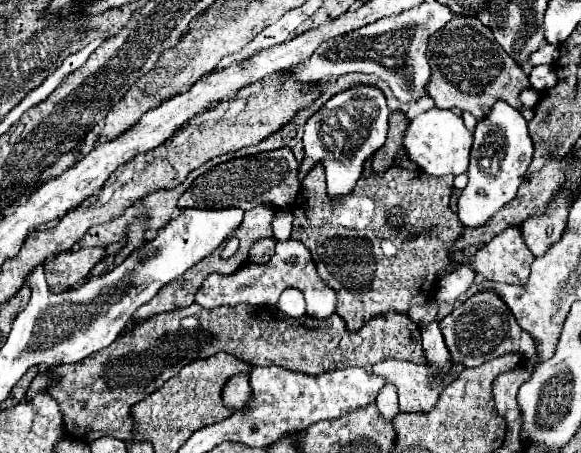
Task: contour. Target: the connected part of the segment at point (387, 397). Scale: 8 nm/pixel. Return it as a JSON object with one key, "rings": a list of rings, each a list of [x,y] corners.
{"rings":[[[385,385],[381,389],[381,393],[377,395],[377,407],[387,419],[397,415],[399,409],[397,409],[397,387],[395,385]]]}

